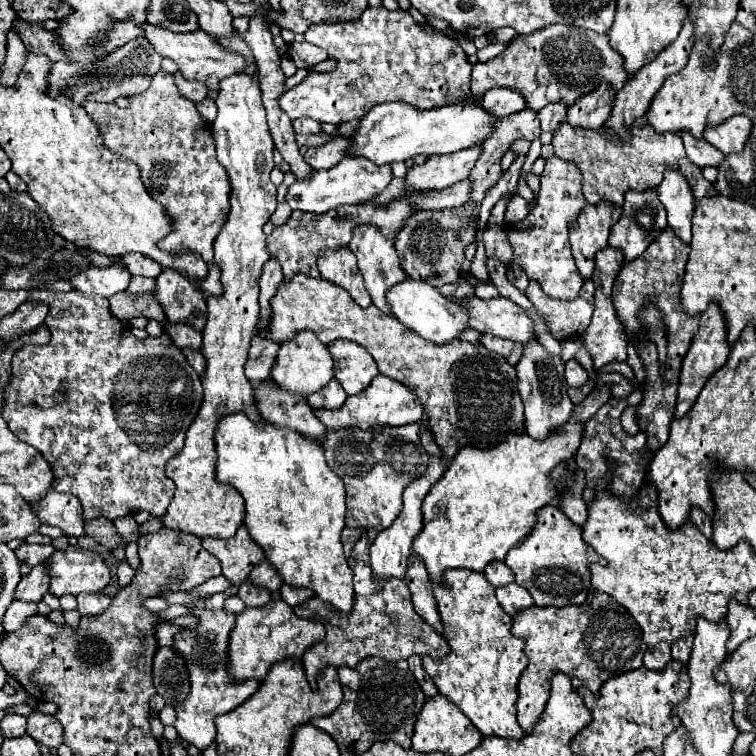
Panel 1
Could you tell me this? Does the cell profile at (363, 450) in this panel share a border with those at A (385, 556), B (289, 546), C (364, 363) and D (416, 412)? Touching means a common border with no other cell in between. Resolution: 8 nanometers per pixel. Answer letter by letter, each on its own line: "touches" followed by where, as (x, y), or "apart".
A: touches (401, 499)
B: touches (345, 496)
C: apart
D: touches (372, 428)

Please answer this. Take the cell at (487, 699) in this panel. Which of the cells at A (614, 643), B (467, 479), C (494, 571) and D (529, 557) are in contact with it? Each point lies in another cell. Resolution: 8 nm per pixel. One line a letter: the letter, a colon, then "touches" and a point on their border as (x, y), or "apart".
A: touches (520, 675)
B: touches (455, 568)
C: touches (488, 581)
D: apart

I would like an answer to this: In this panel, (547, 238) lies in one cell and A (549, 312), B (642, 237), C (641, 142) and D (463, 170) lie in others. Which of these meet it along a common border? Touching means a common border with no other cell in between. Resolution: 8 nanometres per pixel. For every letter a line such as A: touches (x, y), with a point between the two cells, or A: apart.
A: touches (554, 297)
B: apart
C: touches (576, 170)
D: apart

